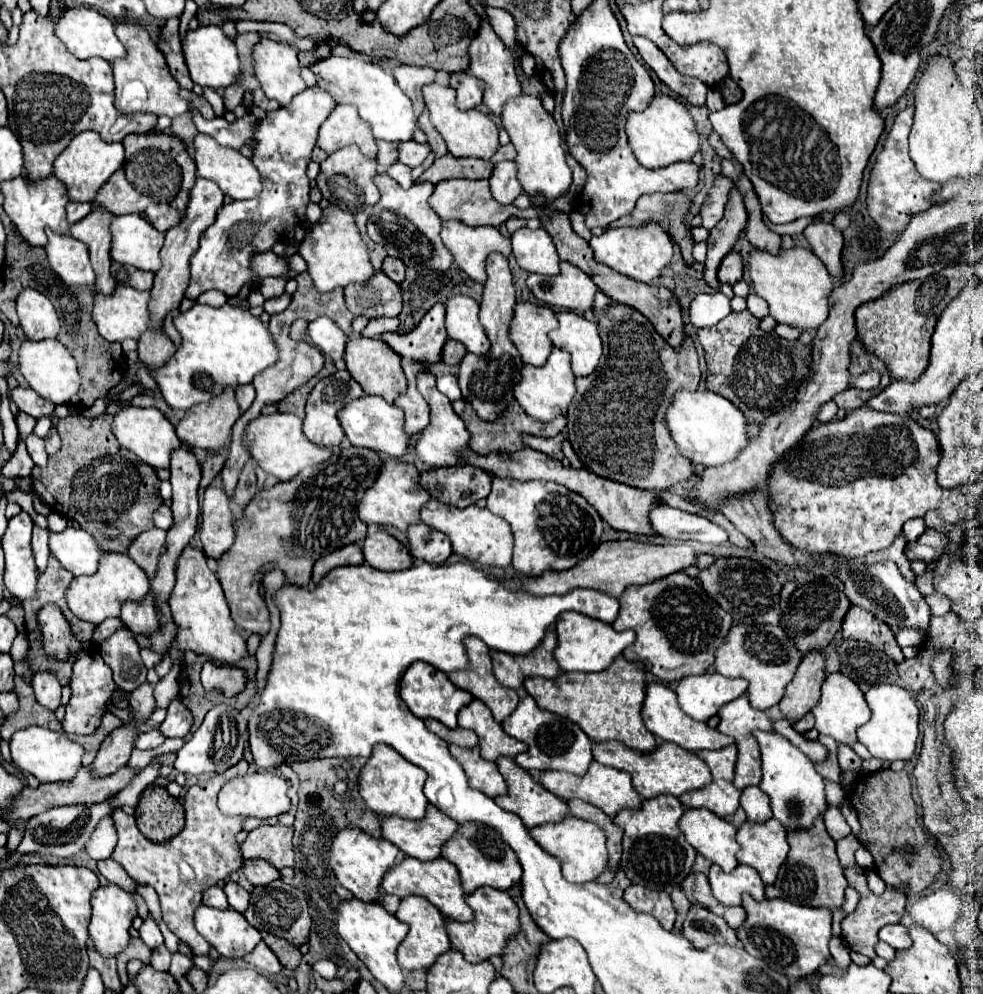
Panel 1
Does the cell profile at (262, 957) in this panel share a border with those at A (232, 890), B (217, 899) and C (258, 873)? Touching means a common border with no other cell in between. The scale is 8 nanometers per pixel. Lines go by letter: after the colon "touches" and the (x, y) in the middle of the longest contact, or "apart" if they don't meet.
A: apart
B: apart
C: apart

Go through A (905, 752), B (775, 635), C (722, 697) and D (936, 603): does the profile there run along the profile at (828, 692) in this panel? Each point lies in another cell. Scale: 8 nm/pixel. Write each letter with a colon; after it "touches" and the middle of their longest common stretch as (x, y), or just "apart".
A: touches (869, 716)
B: apart
C: apart
D: apart

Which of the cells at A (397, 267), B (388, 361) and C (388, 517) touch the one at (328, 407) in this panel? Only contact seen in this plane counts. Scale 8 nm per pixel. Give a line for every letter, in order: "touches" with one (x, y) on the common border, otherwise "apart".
A: apart
B: touches (355, 381)
C: apart

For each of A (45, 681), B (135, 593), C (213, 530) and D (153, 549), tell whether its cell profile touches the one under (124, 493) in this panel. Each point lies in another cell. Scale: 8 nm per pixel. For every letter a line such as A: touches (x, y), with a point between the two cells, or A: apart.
A: apart
B: touches (115, 551)
C: apart
D: touches (136, 535)

